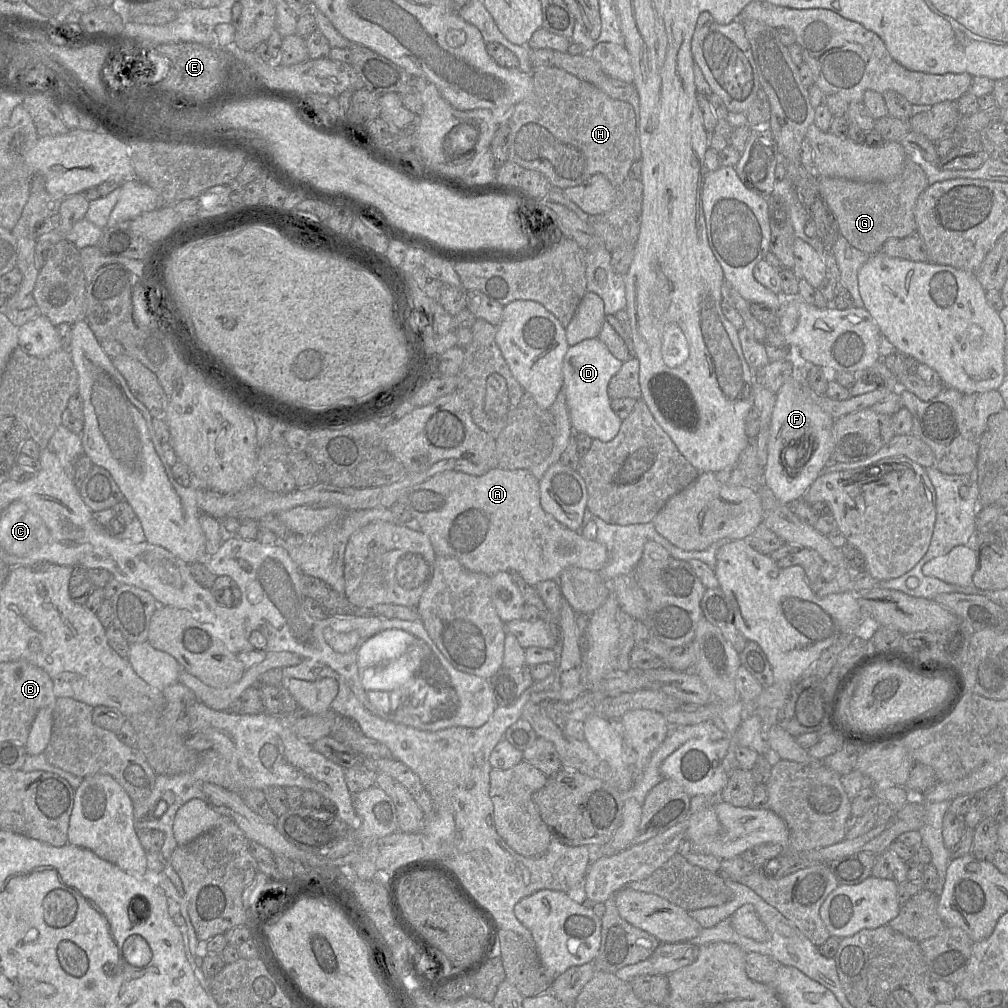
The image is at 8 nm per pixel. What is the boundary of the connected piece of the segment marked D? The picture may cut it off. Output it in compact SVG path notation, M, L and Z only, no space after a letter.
M598 338L586 339L569 346L562 365L562 389L565 392L574 433L584 433L602 442L609 442L617 435L622 420L611 408L608 384L622 364L623 362L615 358Z

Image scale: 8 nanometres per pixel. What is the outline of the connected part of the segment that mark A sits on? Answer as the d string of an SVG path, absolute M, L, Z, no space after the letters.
M496 467L481 476L444 471L405 490L397 501L418 521L420 531L430 539L436 556L455 558L471 572L492 576L500 571L514 571L535 587L546 580L558 580L569 567L599 572L608 559L603 544L566 528L543 510L539 480L528 469L504 470Z

